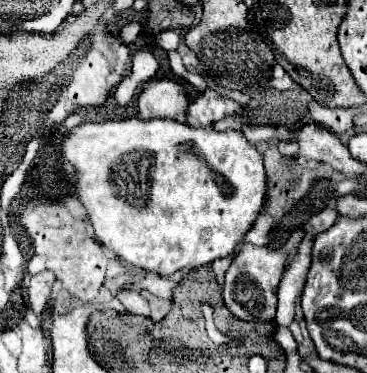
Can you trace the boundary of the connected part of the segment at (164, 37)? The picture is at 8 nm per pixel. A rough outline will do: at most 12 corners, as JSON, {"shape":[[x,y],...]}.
{"shape":[[173,29],[157,35],[165,51],[175,51],[179,47],[179,33]]}

